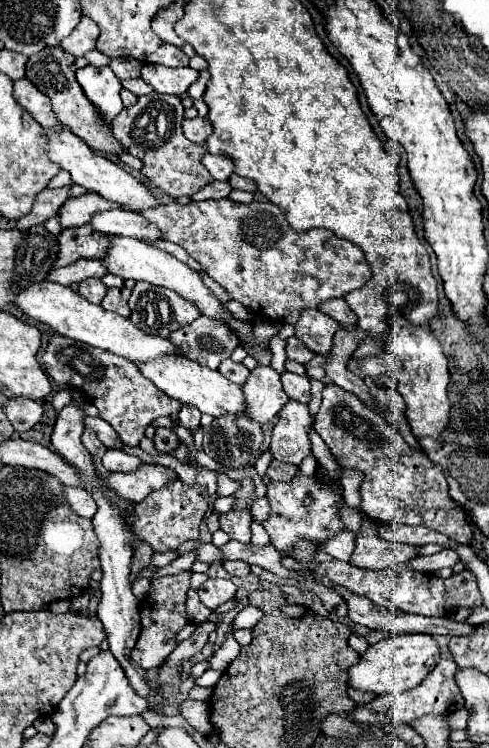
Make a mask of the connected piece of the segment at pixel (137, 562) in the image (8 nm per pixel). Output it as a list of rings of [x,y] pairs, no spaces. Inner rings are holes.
[[[143,541],[143,543],[137,545],[137,549],[133,553],[133,563],[131,563],[131,581],[135,581],[135,573],[139,573],[141,569],[149,567],[151,555],[153,555],[153,549],[149,549],[147,541]]]

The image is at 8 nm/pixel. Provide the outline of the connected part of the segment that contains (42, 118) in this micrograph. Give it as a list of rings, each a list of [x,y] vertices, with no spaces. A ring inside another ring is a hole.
[[[17,79],[15,81],[15,99],[37,119],[43,127],[55,127],[61,129],[59,121],[55,119],[51,111],[51,101],[45,97],[29,79]]]

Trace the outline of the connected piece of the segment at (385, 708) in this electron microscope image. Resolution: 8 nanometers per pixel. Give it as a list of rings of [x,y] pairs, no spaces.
[[[441,659],[421,685],[417,685],[409,691],[403,691],[399,695],[391,695],[391,693],[381,695],[363,707],[357,707],[353,713],[349,713],[349,717],[353,717],[359,723],[369,723],[369,725],[375,725],[375,723],[411,725],[411,721],[417,721],[425,715],[449,715],[449,713],[463,707],[463,697],[457,689],[457,683],[455,683],[455,671],[457,671],[457,665],[453,659]]]

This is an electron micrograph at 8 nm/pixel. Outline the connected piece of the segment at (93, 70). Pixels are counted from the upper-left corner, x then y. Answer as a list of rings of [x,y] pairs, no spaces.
[[[87,65],[77,69],[77,81],[105,121],[113,121],[113,117],[123,109],[119,97],[121,81],[117,81],[117,75],[109,67]]]

